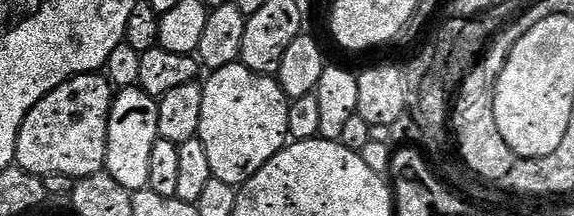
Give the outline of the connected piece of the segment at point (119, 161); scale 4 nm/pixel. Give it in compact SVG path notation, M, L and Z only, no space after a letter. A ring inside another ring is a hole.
M141 88L121 89L114 94L107 127L107 163L105 172L132 194L147 188L149 154L159 135L159 102Z

